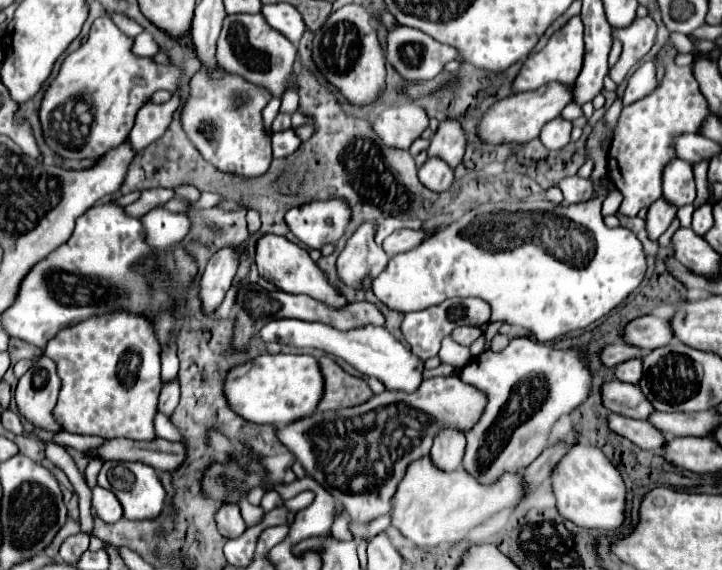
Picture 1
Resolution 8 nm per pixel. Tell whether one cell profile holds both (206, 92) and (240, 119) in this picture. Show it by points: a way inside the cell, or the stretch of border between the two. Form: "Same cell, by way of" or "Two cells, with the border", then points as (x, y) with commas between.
Same cell, by way of (214, 109)

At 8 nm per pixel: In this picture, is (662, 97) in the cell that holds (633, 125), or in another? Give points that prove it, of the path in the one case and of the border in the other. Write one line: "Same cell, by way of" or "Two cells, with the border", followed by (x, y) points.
Same cell, by way of (657, 116)

